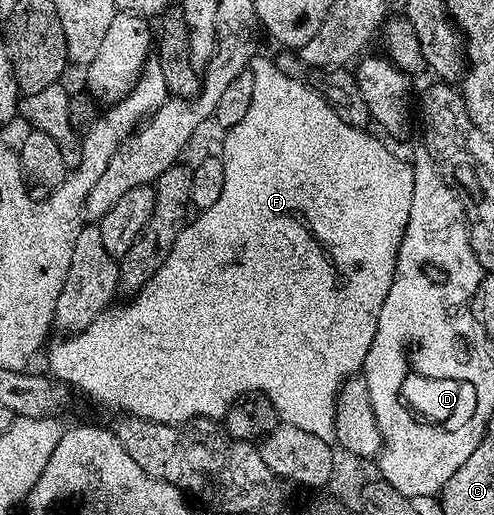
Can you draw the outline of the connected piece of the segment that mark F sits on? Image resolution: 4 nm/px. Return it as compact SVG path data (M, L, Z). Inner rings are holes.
M255 56L254 60L250 62L249 69L254 72L252 103L249 105L244 119L240 119L240 123L236 123L236 127L227 129L224 133L226 138L223 139L222 150L220 150L222 166L224 167L224 191L220 191L220 199L216 199L216 203L212 203L212 207L201 210L197 214L198 218L195 216L193 220L182 228L180 235L176 239L176 243L172 243L172 251L168 251L168 259L164 259L164 263L156 271L156 275L152 275L152 279L148 279L142 285L141 289L129 298L130 305L122 305L119 309L117 307L105 309L84 331L67 336L65 339L62 339L66 341L58 341L54 346L52 346L53 344L49 346L49 349L51 349L50 369L48 369L48 373L55 381L61 381L63 386L69 387L71 390L73 390L72 388L79 389L84 396L91 397L96 404L103 405L106 409L123 409L121 411L123 414L132 417L143 417L146 421L154 421L158 425L182 425L195 419L222 419L225 418L226 410L239 397L247 393L263 393L272 402L276 412L278 412L279 422L291 425L292 427L300 427L300 431L308 431L308 435L316 435L316 439L333 442L334 416L336 415L338 392L347 377L357 374L365 366L366 356L372 347L372 339L376 339L378 320L380 319L380 307L384 307L384 299L388 299L388 287L392 287L392 279L396 271L398 248L402 242L404 231L408 227L408 215L412 211L414 171L409 160L401 161L388 146L381 145L372 134L366 133L370 131L362 127L355 127L344 123L344 119L340 119L340 115L336 115L336 111L332 111L332 107L326 100L316 90L311 89L305 80L284 75L284 71L280 71L280 67L276 67L269 56L267 58L262 56Z

